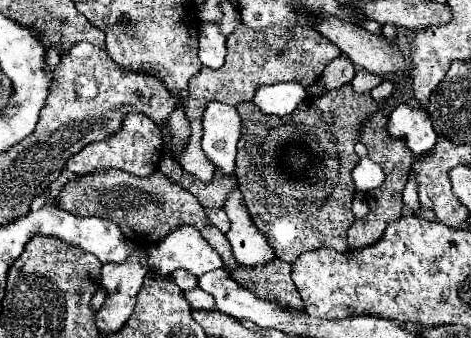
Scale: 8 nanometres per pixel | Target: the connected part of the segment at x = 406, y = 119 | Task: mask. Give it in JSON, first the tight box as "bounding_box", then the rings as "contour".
{"bounding_box":[387,103,435,155],"contour":[[[405,103],[393,109],[387,121],[387,131],[399,137],[415,155],[427,153],[435,145],[435,131],[425,109],[411,109]]]}

